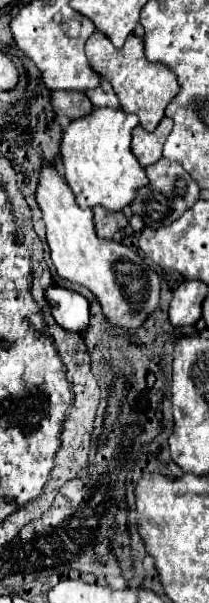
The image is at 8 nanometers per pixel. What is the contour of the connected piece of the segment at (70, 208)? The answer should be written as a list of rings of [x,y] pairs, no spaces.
[[[41,163],[35,199],[43,211],[45,235],[57,273],[87,287],[99,299],[107,321],[125,329],[137,329],[159,303],[159,271],[155,265],[117,241],[97,237],[91,209],[83,209],[75,203],[69,185],[53,163]]]

